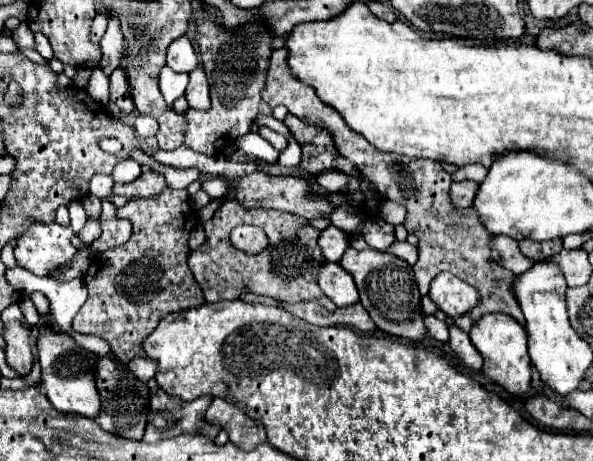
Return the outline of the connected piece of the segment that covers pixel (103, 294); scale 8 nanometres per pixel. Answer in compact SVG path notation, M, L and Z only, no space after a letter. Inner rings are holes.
M165 188L157 198L133 198L123 208L119 208L119 218L127 218L133 224L133 234L127 244L111 248L91 262L85 274L85 286L89 290L87 302L81 306L73 318L73 330L79 334L93 334L109 342L115 356L127 364L137 356L147 356L143 350L143 340L155 330L161 318L167 314L177 314L183 310L197 308L205 302L199 284L195 282L189 266L189 234L197 226L197 212L185 190Z

